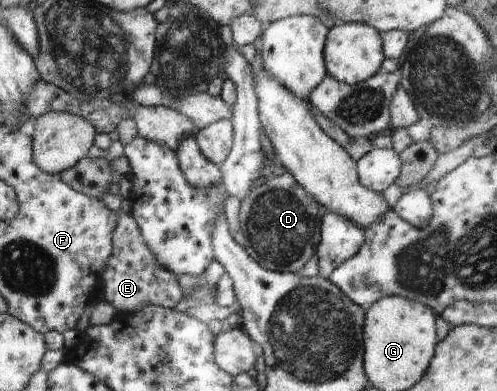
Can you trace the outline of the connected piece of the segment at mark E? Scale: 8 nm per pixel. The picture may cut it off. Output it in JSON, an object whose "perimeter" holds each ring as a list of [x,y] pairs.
{"perimeter":[[[130,214],[118,216],[111,241],[111,255],[102,269],[102,297],[117,312],[139,311],[146,305],[153,304],[164,308],[174,308],[184,297],[178,283],[178,276],[165,269],[155,259],[141,237],[137,222]]]}

